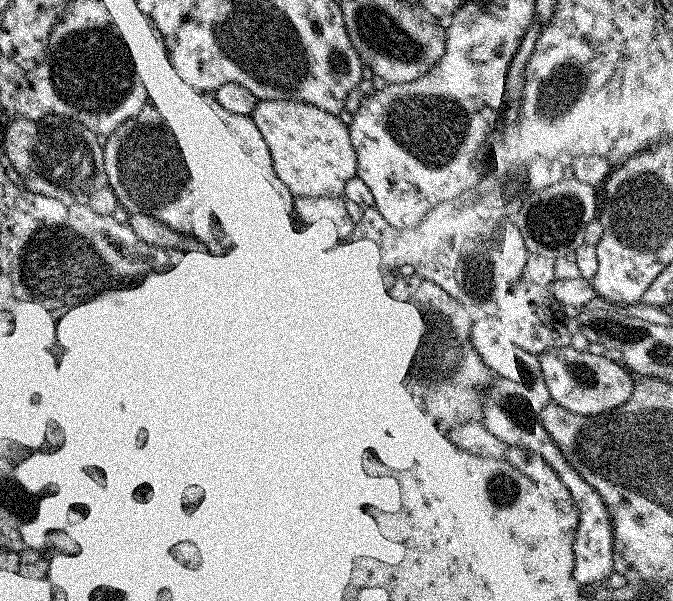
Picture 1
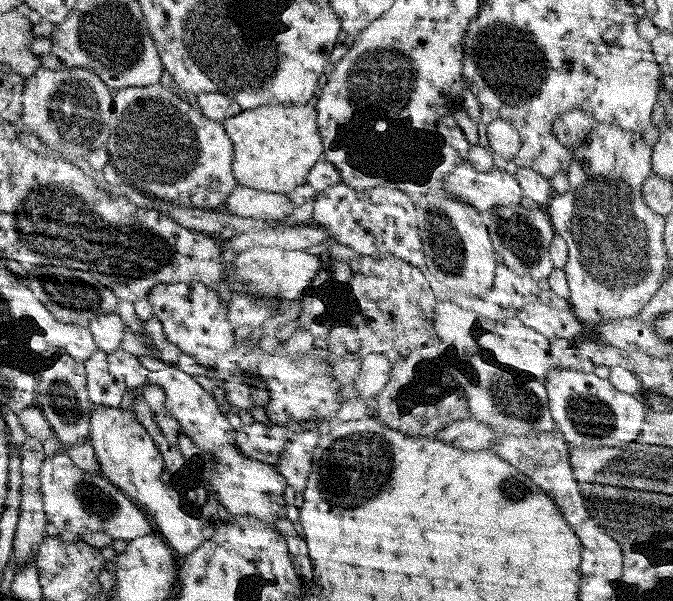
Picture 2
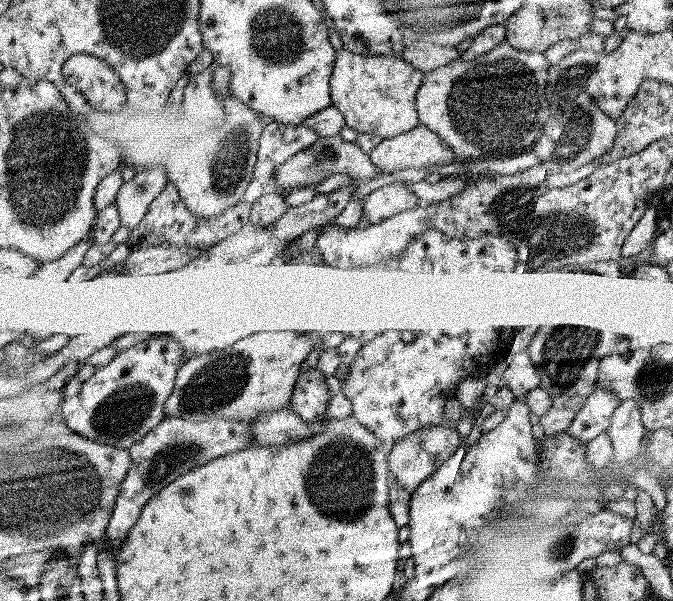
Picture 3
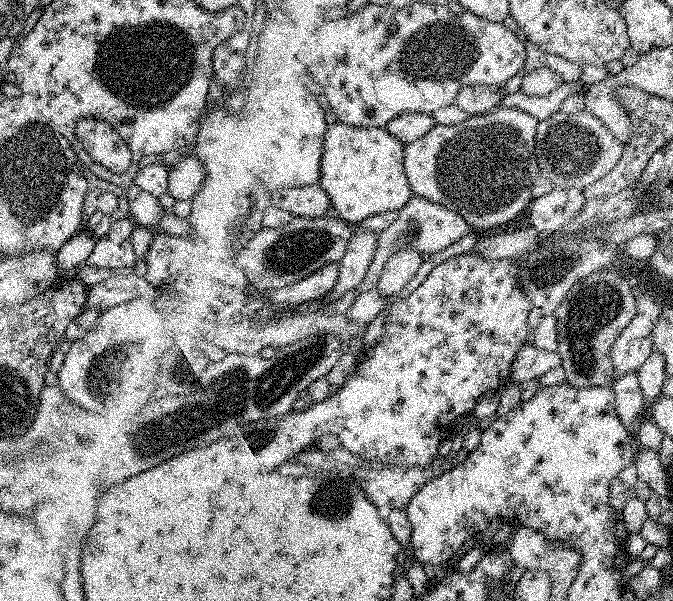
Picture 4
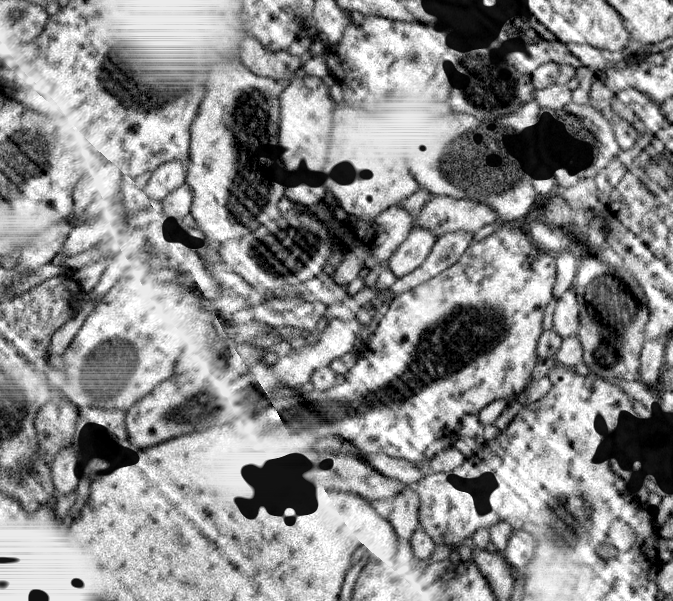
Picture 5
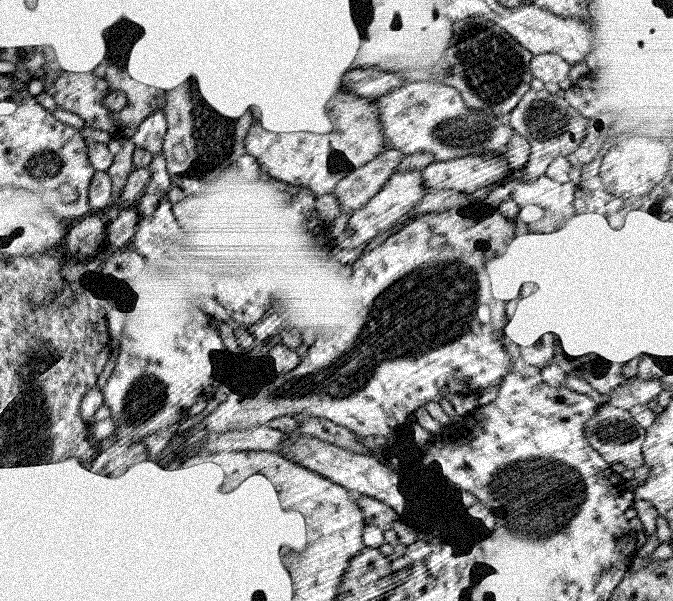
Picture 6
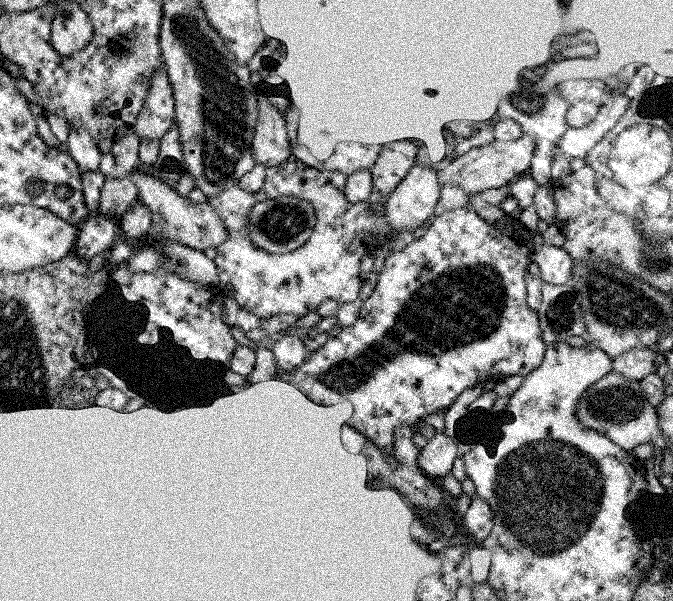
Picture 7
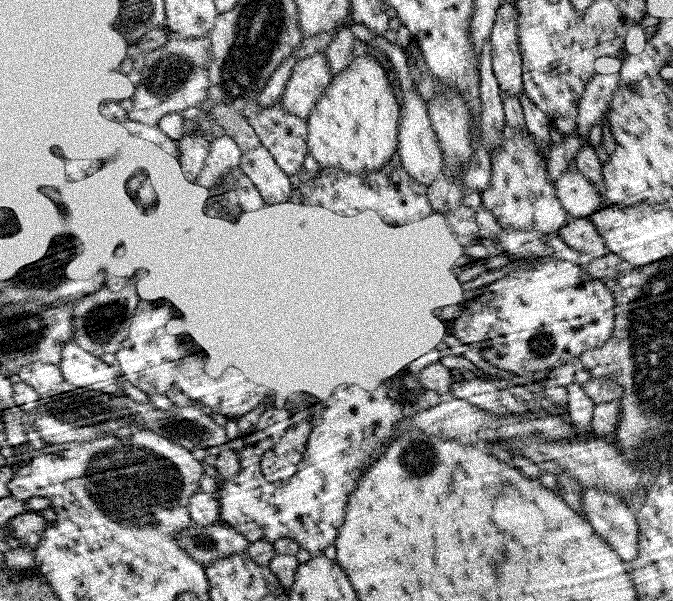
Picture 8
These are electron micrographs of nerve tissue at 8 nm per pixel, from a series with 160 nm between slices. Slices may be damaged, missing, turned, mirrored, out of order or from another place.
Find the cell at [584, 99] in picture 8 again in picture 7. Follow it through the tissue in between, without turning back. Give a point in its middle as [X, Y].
[83, 149]

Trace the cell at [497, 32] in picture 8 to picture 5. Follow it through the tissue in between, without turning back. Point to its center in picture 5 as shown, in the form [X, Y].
[170, 176]

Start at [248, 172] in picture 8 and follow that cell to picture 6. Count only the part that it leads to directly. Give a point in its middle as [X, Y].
[402, 193]

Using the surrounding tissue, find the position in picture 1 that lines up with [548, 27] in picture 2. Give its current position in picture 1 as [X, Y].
[604, 30]

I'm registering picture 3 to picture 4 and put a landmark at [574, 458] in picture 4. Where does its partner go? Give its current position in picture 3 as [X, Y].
[557, 476]

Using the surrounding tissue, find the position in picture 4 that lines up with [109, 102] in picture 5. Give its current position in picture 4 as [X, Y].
[106, 88]

